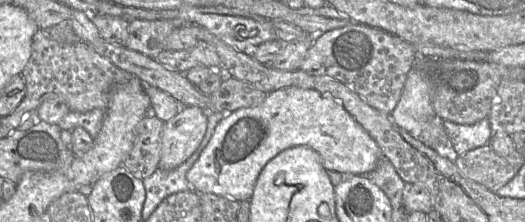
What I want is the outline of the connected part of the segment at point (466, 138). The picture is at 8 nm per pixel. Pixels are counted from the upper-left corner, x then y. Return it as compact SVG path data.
M488 118L473 125L460 125L447 120L442 123L453 148L453 159L489 144L493 137Z

